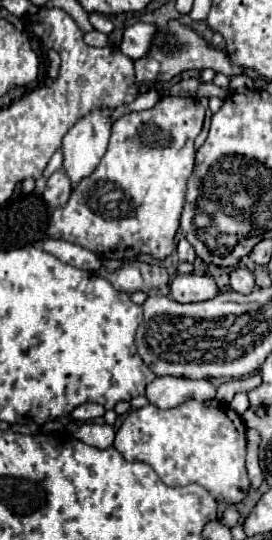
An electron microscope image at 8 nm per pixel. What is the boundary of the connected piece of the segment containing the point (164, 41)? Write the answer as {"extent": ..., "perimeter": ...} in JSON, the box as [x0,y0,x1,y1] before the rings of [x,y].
{"extent":[134,19,244,85],"perimeter":[[[170,19],[166,25],[158,27],[148,53],[134,61],[134,69],[136,69],[136,79],[140,85],[170,81],[172,77],[176,77],[178,73],[188,71],[188,69],[198,69],[198,71],[214,69],[216,73],[224,73],[228,77],[242,75],[242,71],[244,71],[240,65],[232,63],[226,49],[212,49],[210,41],[206,41],[202,35],[198,35],[190,25],[180,23],[180,19]]]}

